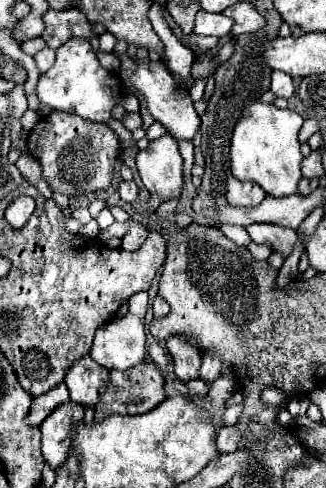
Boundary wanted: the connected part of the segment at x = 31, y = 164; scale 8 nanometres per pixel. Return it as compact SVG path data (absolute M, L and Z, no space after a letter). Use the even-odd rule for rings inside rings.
M20 155L16 167L20 169L20 173L22 173L28 181L38 183L38 189L40 189L40 193L42 193L44 197L50 197L50 195L52 195L52 189L48 189L48 185L44 185L40 163L38 163L32 155Z

